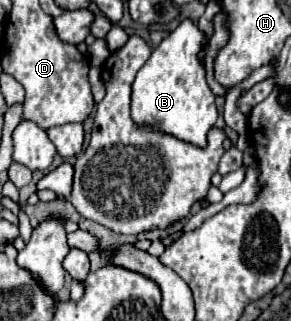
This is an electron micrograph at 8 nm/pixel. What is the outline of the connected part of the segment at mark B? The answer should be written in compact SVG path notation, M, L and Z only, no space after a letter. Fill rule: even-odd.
M186 18L172 30L152 52L148 62L138 70L132 86L132 120L136 124L152 124L154 128L172 134L184 142L204 146L206 134L216 122L214 94L206 84L200 50L206 34L198 22Z

